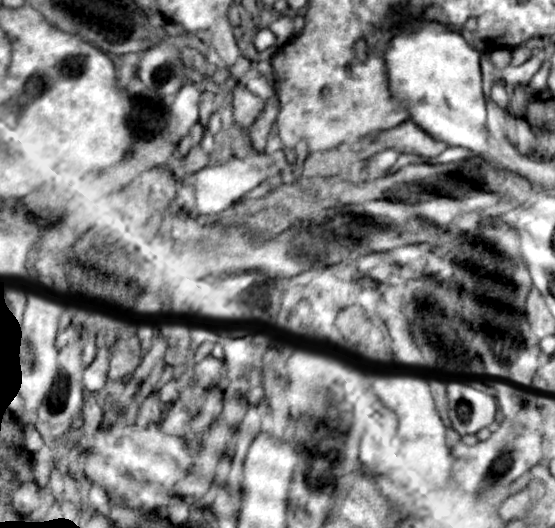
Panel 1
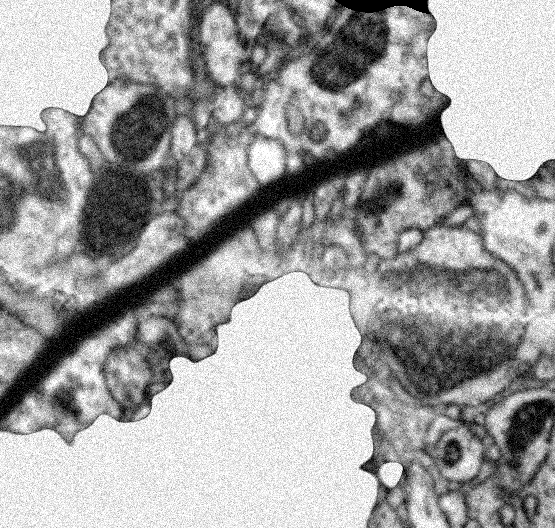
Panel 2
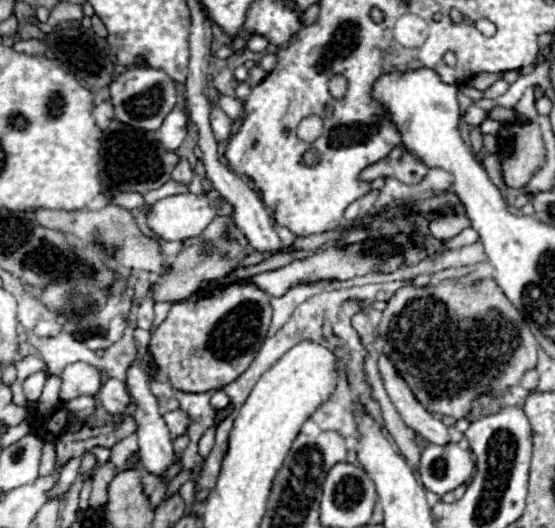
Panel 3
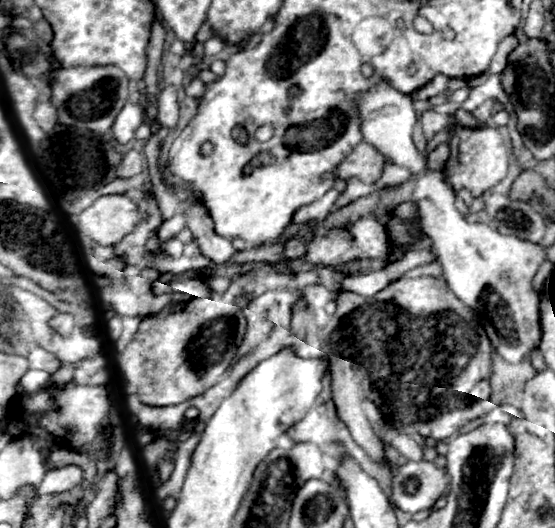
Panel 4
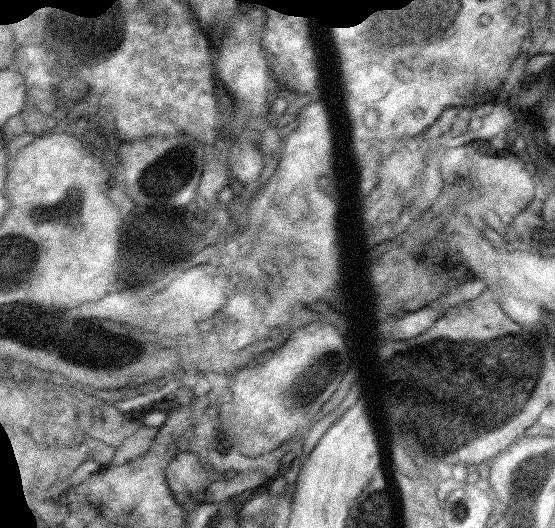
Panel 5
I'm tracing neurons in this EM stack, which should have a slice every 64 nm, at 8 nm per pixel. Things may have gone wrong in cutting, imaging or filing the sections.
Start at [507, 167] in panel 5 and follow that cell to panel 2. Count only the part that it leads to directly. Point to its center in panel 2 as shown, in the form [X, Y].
[420, 177]

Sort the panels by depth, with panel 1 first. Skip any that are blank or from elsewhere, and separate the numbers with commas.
1, 3, 4, 5, 2

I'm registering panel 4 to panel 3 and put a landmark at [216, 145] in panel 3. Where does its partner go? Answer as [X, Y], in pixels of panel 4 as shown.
[166, 145]

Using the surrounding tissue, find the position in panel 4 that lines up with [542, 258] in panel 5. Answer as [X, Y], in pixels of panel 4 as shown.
[499, 237]

